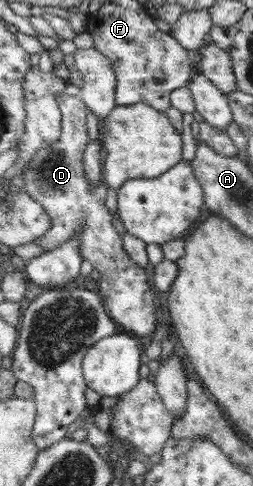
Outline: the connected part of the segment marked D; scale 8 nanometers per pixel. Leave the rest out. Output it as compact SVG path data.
M61 92L59 95L59 106L62 111L62 134L52 145L37 152L35 159L26 167L23 174L23 189L43 205L47 215L52 218L51 229L35 241L44 248L44 252L50 252L69 241L69 238L77 236L80 239L81 255L88 260L101 275L99 295L105 299L105 307L109 310L113 319L117 320L123 327L124 332L138 334L145 340L149 338L149 333L155 329L155 315L153 315L153 293L147 285L147 275L145 269L139 267L131 256L127 253L123 245L122 236L113 227L113 213L105 207L105 197L107 189L105 185L97 187L88 179L84 166L84 155L90 144L89 133L87 133L87 115L89 115L88 104L79 95L71 96Z

